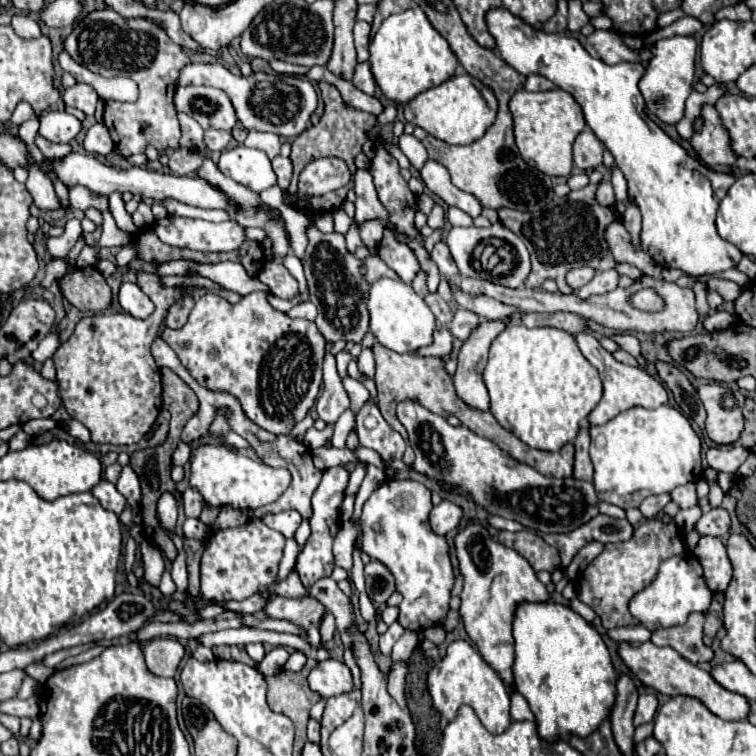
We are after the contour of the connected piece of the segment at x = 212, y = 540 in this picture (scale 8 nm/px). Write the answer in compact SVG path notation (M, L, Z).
M252 518L246 524L212 532L200 562L200 594L214 602L246 600L252 594L268 588L278 576L278 564L284 554L284 536L260 520Z

